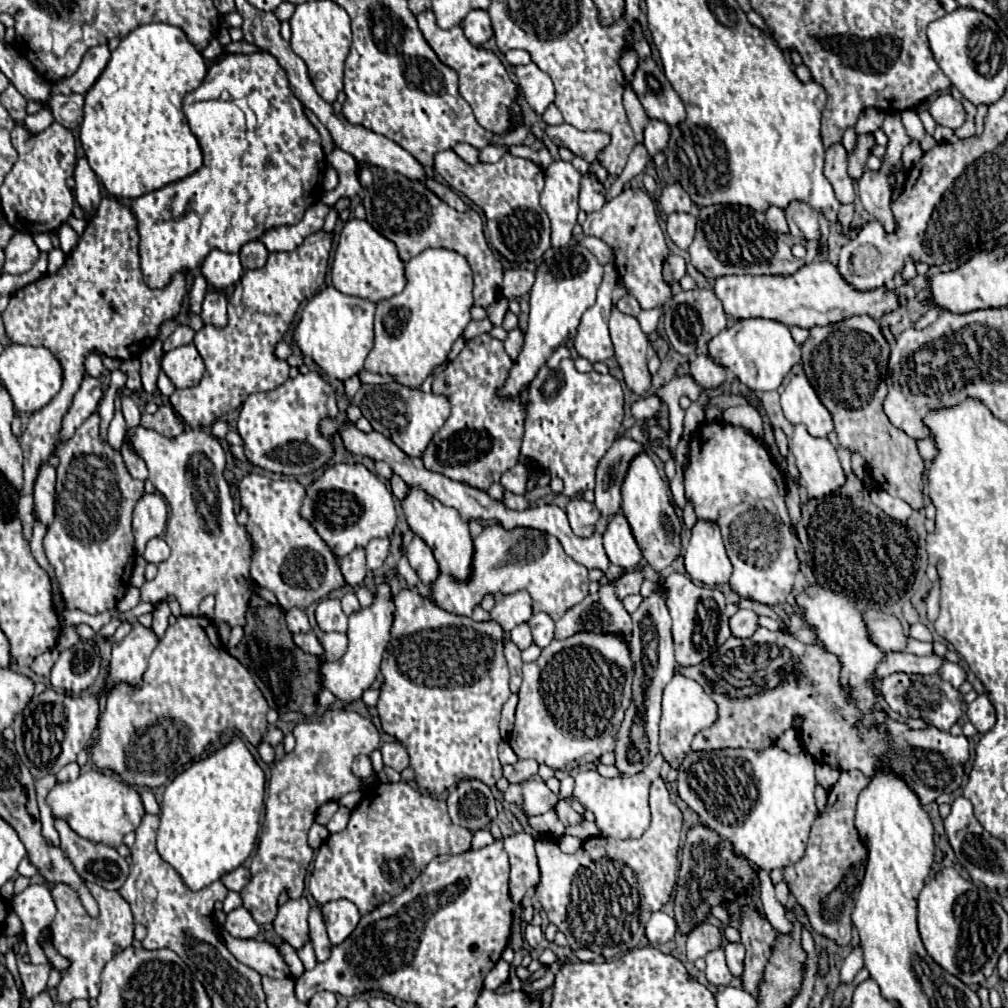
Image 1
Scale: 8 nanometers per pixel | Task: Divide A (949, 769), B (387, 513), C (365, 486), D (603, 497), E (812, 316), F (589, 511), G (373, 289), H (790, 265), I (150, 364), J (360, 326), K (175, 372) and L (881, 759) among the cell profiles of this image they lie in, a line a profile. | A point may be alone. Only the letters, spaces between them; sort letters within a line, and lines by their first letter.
A L
B C
D
E
F
G
H
I
J
K

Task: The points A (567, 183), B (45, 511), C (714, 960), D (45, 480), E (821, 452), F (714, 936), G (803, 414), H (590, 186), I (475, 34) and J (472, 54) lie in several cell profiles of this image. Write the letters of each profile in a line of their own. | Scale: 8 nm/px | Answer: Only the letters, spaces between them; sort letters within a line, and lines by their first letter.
A
B D
C
E
F
G
H
I
J

